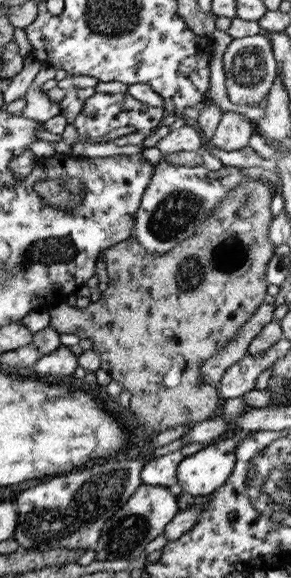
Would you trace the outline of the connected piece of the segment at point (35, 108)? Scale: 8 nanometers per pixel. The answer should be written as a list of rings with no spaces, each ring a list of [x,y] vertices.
[[[41,64],[39,71],[23,95],[26,105],[19,114],[24,118],[44,123],[48,118],[60,113],[58,103],[50,101],[44,93],[40,92],[40,87],[44,82],[54,79],[55,72],[54,67]]]

